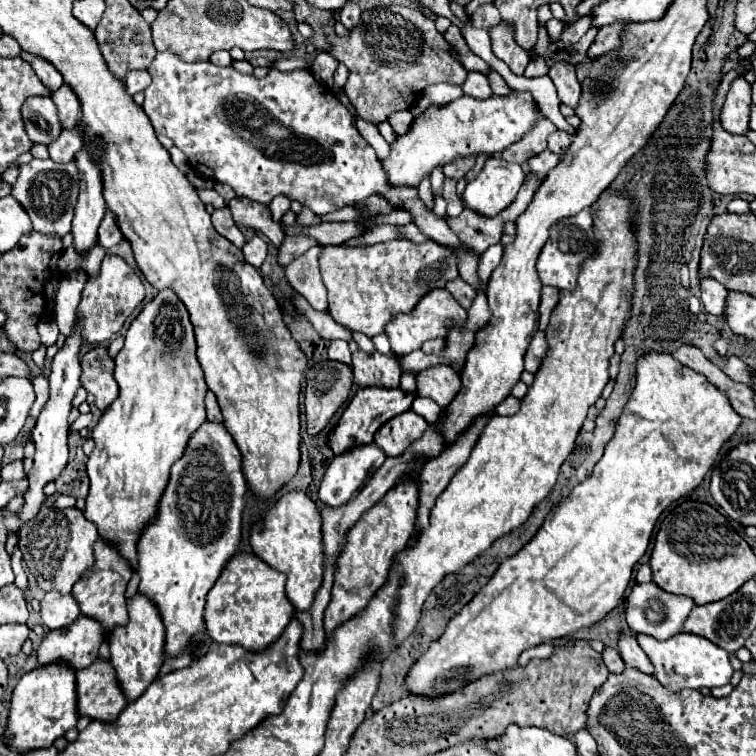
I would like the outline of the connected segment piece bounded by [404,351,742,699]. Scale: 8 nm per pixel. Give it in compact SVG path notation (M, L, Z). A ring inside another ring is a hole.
M648 351L644 355L640 355L638 363L636 363L636 387L630 395L630 401L626 403L622 415L620 415L620 421L618 421L618 427L616 427L616 433L612 437L612 441L606 445L604 449L604 455L602 459L596 463L594 467L594 473L582 481L580 485L576 485L570 493L570 497L560 503L544 521L544 525L540 527L540 531L536 533L536 537L532 537L532 541L528 545L524 545L524 549L520 549L520 553L516 553L516 557L508 557L508 561L502 561L500 567L496 569L496 573L492 575L492 579L480 589L480 593L476 593L476 597L472 597L470 603L466 603L458 615L454 615L444 631L444 635L436 641L432 641L432 645L428 647L428 651L410 667L408 675L406 675L406 681L404 681L404 689L414 695L414 697L426 697L426 699L436 699L436 697L442 697L444 693L452 693L456 689L462 689L466 687L468 683L472 681L478 681L480 677L486 677L486 675L494 675L494 673L500 673L500 671L506 671L506 669L512 669L516 663L518 663L518 657L522 651L530 649L530 647L536 647L536 645L542 645L542 643L548 643L548 641L556 641L556 639L564 639L576 631L580 631L582 627L590 627L592 623L600 621L608 611L612 611L618 601L622 599L628 583L630 583L630 577L632 577L632 569L636 565L636 561L646 553L648 549L648 543L650 543L650 533L654 531L654 525L660 517L660 513L676 499L680 499L682 495L690 493L692 489L696 489L702 479L706 477L708 469L712 467L720 447L724 445L724 441L728 441L736 427L740 425L742 417L732 409L728 397L718 391L712 383L706 381L706 377L702 373L696 373L688 367L684 367L682 363L678 363L676 359L672 359L670 355L666 353L656 353L656 351Z

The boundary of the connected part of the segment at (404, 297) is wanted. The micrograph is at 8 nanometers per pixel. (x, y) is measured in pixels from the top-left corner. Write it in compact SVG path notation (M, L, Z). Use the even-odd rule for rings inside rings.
M402 239L376 243L376 245L360 245L360 247L328 245L320 255L320 273L328 289L328 313L346 329L360 331L368 337L384 333L392 317L400 313L410 313L426 293L430 293L432 289L440 289L446 285L446 281L460 277L458 255L450 253L448 247L436 241L426 241L416 245L412 241L402 241Z

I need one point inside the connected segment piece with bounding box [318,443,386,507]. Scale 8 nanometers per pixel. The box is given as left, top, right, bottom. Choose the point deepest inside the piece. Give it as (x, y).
(347, 474)

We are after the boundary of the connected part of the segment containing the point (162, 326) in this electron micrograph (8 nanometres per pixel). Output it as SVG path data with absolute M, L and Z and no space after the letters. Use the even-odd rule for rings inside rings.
M172 289L158 291L158 295L142 307L138 317L130 323L124 347L114 361L114 379L120 385L120 395L102 413L98 425L92 429L96 447L88 459L90 493L86 497L84 515L96 523L100 537L114 541L132 567L136 567L136 541L140 531L156 515L156 505L168 483L170 467L176 459L182 457L190 433L196 431L206 419L204 395L208 387L196 359L196 339L190 315Z

